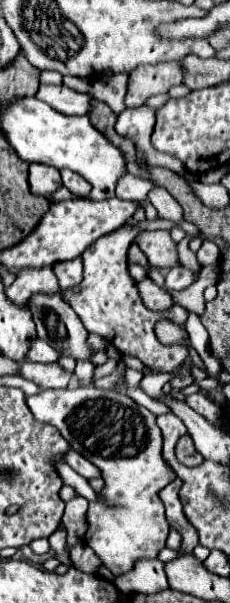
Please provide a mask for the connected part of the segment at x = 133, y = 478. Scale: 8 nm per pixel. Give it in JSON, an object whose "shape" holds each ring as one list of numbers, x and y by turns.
{"shape":[[94,386,42,390,34,396,28,396,28,408,38,422,58,428,66,442,70,442,74,450,78,450,94,466,98,466,102,474,104,490,98,492,98,500,90,502,88,506,88,530,84,534,84,542,96,552,100,562,118,576,132,570,132,566,142,558,156,558,158,552,166,546,166,538,170,532,170,524,166,522,164,504,160,502,158,492,176,478,176,474,170,472,170,468,162,460,162,432,156,426,156,416,150,410,138,406,126,394,96,390]]}

